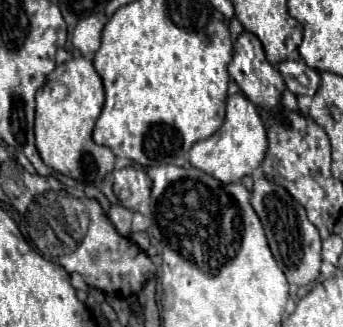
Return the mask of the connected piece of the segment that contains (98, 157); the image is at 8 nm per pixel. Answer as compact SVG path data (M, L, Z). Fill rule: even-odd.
M73 56L71 60L59 64L53 70L47 84L37 94L37 114L35 114L35 146L49 168L81 184L93 184L93 186L99 186L103 178L109 172L113 172L115 154L107 146L95 144L91 138L95 120L101 114L103 102L105 102L103 84L91 60L83 56ZM55 82L63 82L69 88L67 98L61 102L53 100L49 94Z

